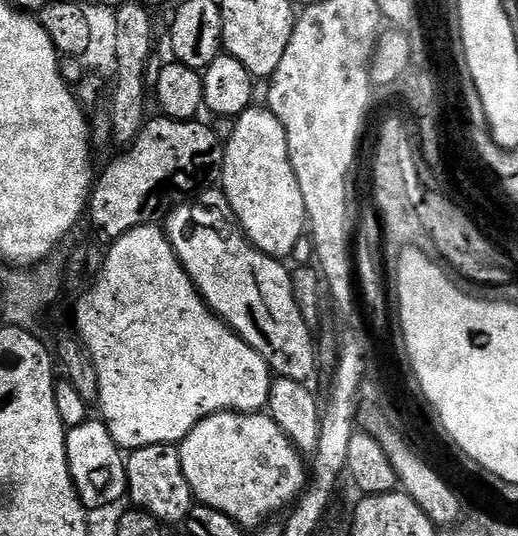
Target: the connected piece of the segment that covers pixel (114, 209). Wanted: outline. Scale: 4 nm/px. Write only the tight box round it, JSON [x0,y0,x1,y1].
[90,118,224,241]

